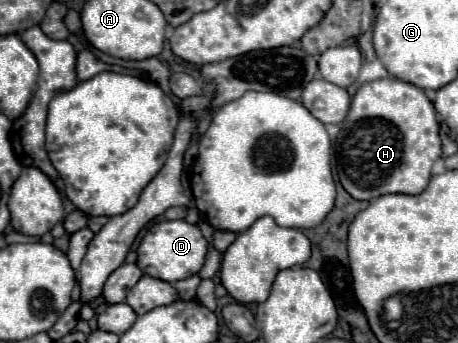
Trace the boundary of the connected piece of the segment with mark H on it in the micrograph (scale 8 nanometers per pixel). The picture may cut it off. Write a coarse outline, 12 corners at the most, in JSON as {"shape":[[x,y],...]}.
{"shape":[[363,84],[335,142],[355,200],[421,194],[441,156],[425,92]]}

